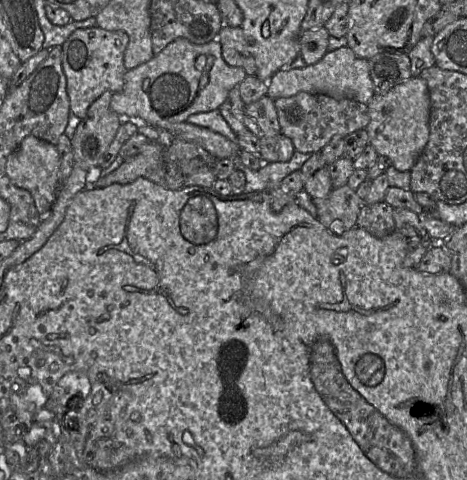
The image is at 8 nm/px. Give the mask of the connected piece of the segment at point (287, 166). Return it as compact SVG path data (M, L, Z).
M295 151L287 162L264 163L259 170L251 170L245 167L237 157L232 161L237 170L244 173L246 184L245 193L270 191L274 187L280 187L282 180L292 172L299 171L311 154Z

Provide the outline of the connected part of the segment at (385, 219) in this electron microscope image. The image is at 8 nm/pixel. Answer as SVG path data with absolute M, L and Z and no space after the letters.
M386 202L373 205L362 203L356 227L367 230L377 238L385 237L395 231L394 208Z

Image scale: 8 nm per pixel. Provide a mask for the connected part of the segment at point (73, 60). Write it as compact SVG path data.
M98 26L74 31L62 45L62 67L66 76L70 112L85 118L89 107L104 92L122 90L127 69L124 65L125 51L129 43L124 31L108 31Z

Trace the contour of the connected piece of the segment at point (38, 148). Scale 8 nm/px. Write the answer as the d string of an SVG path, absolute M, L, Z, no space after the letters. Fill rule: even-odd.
M27 136L8 157L6 175L19 188L29 191L39 214L50 212L59 190L60 156L57 146L36 136Z

